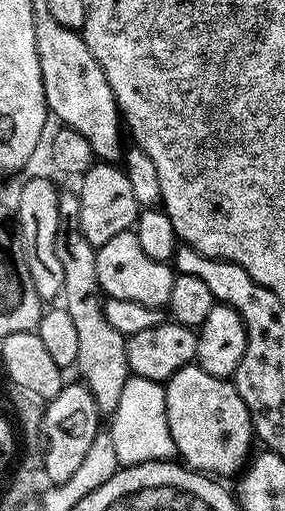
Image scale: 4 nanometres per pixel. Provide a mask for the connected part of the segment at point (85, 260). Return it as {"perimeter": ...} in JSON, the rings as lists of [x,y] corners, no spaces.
{"perimeter":[[[76,192],[61,193],[59,199],[59,215],[61,226],[57,228],[57,250],[59,264],[63,266],[63,287],[61,297],[67,315],[75,323],[79,338],[79,355],[76,372],[81,372],[80,380],[91,391],[97,404],[97,411],[102,415],[111,415],[119,403],[119,394],[123,392],[123,383],[131,376],[127,363],[126,338],[107,323],[105,314],[106,298],[99,287],[99,274],[95,272],[96,248],[87,243],[77,222],[79,215],[79,199]]]}

